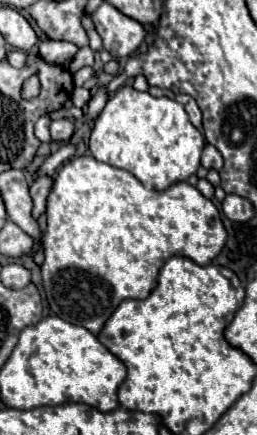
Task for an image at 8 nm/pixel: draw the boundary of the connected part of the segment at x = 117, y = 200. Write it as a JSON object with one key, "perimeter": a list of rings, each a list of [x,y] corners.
{"perimeter":[[[91,155],[73,157],[59,169],[47,197],[45,263],[41,265],[45,297],[55,315],[99,335],[121,301],[149,297],[153,287],[157,287],[159,267],[169,257],[187,255],[195,263],[207,265],[221,253],[225,241],[227,231],[219,209],[187,181],[175,183],[165,191],[151,191],[129,171],[101,163]]]}

